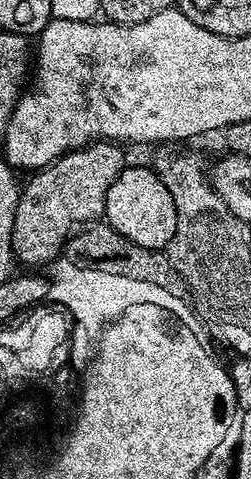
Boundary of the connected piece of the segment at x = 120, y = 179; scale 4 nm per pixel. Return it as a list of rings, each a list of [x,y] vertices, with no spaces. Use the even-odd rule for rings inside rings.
[[[125,166],[114,178],[110,190],[106,190],[103,219],[118,234],[130,238],[138,246],[164,250],[171,245],[174,230],[178,226],[178,214],[174,206],[174,198],[170,198],[170,190],[166,190],[166,182],[156,173],[155,167],[132,168]]]

